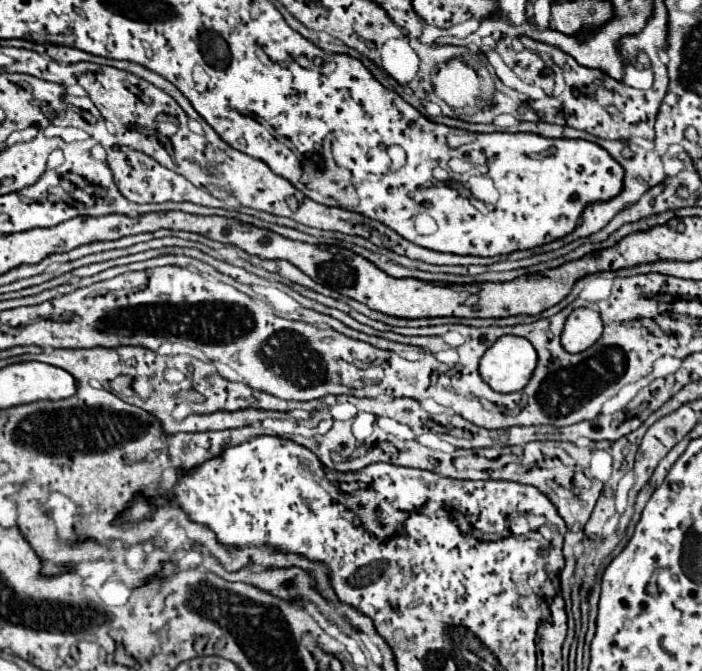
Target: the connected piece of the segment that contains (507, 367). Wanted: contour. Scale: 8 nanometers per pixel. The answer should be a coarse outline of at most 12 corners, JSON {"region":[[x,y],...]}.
{"region":[[501,336],[479,362],[495,392],[523,390],[537,366],[527,338]]}

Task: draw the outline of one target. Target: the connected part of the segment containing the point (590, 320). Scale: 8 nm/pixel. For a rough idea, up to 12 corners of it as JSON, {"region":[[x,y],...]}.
{"region":[[577,308],[565,320],[561,344],[577,354],[603,332],[595,308]]}

